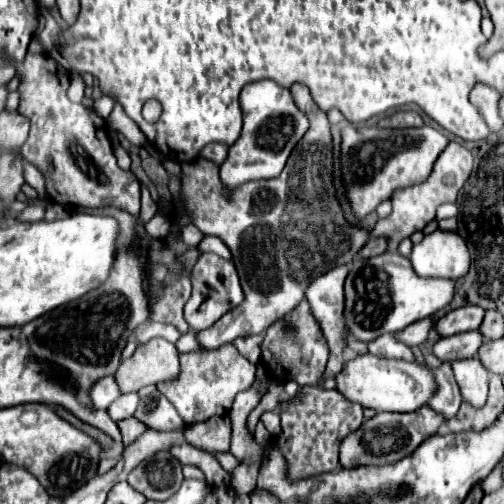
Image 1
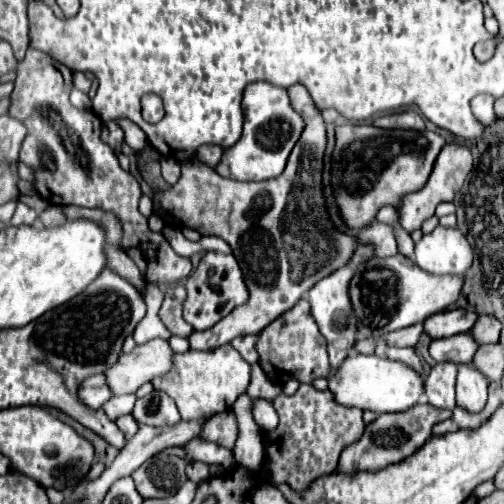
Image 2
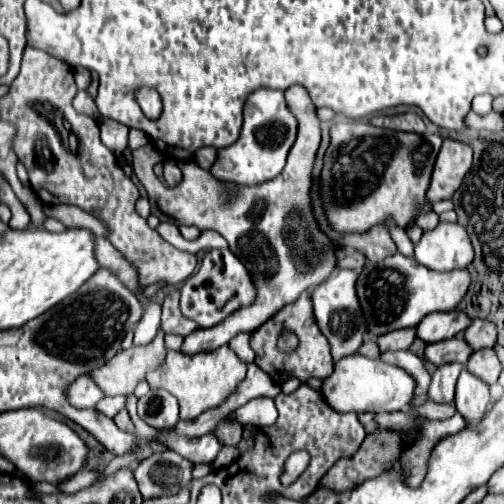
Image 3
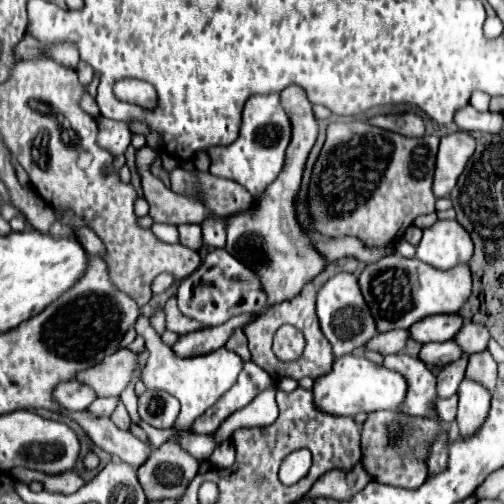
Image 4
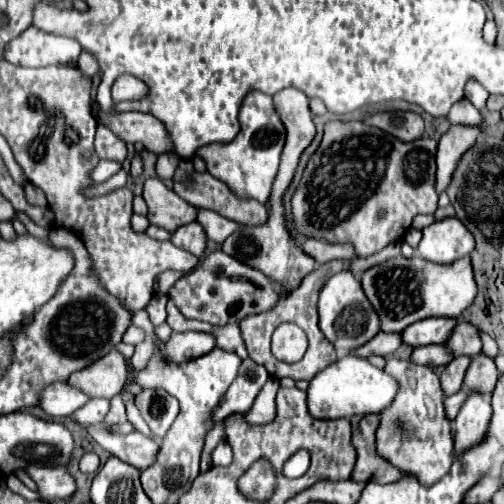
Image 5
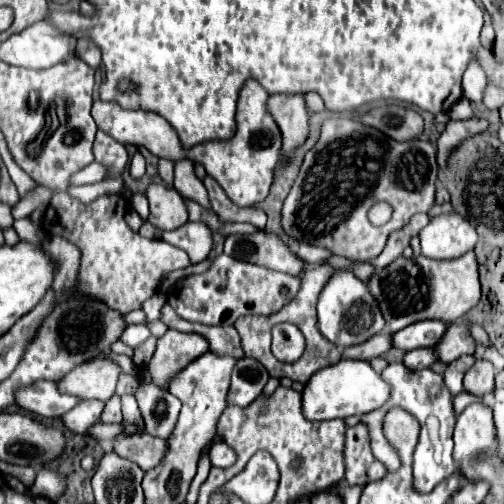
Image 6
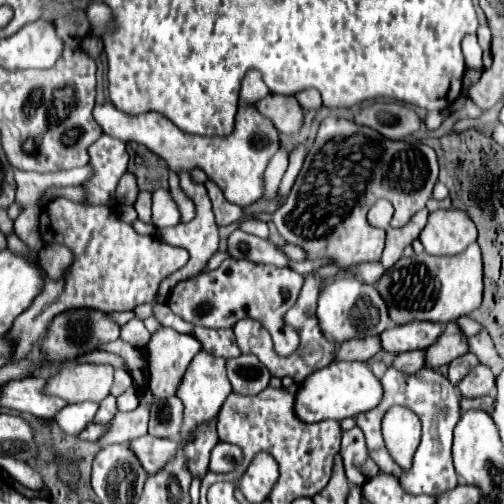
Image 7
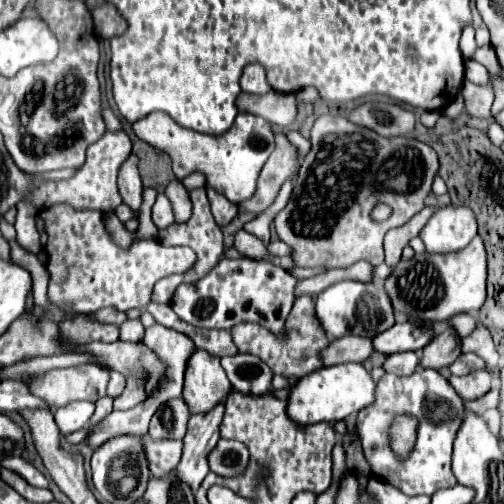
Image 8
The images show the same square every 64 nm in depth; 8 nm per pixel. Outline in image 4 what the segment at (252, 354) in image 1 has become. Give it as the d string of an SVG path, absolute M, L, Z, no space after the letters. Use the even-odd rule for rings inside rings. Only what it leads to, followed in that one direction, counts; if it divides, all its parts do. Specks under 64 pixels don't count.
M236 330L228 342L226 342L226 348L236 352L244 362L248 362L252 356L250 356L250 350L248 350L248 340L246 340L246 334L242 330Z

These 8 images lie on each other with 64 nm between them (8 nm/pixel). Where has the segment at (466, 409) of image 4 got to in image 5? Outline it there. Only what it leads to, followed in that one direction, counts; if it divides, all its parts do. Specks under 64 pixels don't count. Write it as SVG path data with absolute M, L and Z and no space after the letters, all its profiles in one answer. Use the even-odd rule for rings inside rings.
M468 390L468 398L464 400L458 416L456 416L456 442L454 450L464 452L480 440L480 436L488 430L488 420L492 416L490 402L478 390Z

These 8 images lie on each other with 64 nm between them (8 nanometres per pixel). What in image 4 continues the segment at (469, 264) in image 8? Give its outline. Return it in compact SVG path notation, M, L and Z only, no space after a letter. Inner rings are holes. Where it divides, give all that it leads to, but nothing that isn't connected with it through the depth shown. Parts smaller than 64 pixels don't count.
M390 254L374 264L368 264L360 272L358 284L378 332L410 328L432 314L456 314L472 292L468 264L458 264L448 272L440 272L416 258L404 258L400 254Z

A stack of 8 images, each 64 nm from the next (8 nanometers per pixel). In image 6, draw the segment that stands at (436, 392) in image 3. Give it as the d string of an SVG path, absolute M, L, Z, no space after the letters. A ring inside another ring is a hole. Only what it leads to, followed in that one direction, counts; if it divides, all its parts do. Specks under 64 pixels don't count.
M462 356L456 362L450 362L446 372L444 372L444 384L448 386L450 394L456 396L462 390L462 378L466 374L466 370L474 364L474 356Z

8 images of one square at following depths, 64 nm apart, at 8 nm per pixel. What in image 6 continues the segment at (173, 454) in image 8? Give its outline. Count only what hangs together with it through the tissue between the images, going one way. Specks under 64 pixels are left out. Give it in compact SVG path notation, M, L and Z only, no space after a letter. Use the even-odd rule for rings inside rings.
M132 434L112 440L112 450L118 456L136 462L144 472L152 470L162 460L166 448L168 448L166 440L154 438L150 434Z

